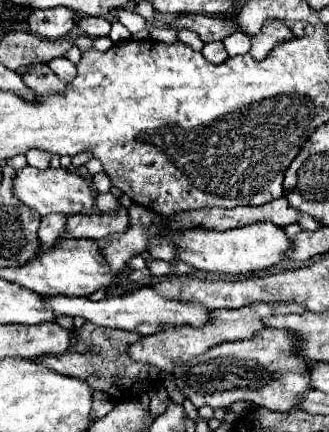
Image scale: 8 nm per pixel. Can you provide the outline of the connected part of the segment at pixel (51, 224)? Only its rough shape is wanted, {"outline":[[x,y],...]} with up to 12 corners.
{"outline":[[65,214],[41,218],[39,240],[53,246],[67,222]]}

